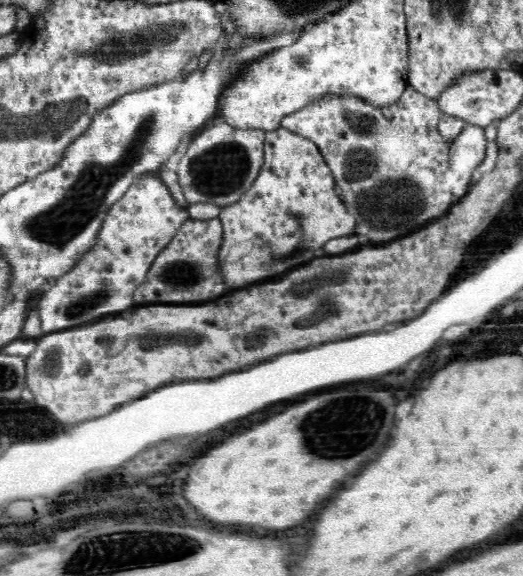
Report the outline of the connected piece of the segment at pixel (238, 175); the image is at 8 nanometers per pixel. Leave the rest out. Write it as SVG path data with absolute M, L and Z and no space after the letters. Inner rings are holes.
M222 116L196 134L180 158L177 177L188 204L210 203L228 207L237 203L252 186L264 163L265 131L260 128L236 129Z

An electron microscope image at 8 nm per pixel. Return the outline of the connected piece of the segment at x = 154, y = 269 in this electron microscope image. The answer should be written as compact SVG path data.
M218 217L184 221L171 242L154 259L147 279L134 291L134 302L198 302L222 294L226 290L219 270L222 239L223 226Z

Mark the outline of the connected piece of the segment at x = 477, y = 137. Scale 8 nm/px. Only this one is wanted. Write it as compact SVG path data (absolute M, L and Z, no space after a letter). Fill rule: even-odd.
M467 124L449 145L452 194L454 200L462 198L470 188L470 176L485 158L487 144L484 127Z

